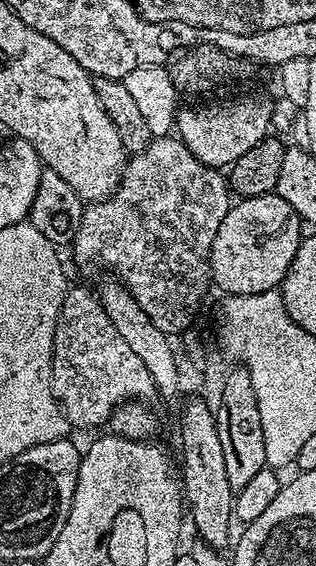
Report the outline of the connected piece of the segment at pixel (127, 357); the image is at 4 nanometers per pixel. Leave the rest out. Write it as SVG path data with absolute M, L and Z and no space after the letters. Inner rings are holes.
M70 286L59 309L53 342L53 394L74 428L104 428L119 405L130 401L153 401L159 395L155 381L151 373L147 373L147 365L143 365L139 353L135 353L135 349L121 339L111 317L107 317L100 298L85 287Z

